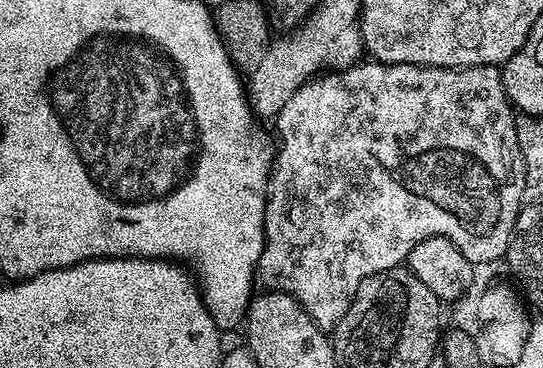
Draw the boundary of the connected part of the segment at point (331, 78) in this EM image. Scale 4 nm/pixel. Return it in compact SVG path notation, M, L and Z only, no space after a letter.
M361 61L355 67L345 67L335 73L324 73L308 80L274 116L280 143L278 139L278 150L274 155L270 176L264 218L264 248L258 268L259 282L264 282L265 288L293 295L318 326L334 329L338 321L342 321L346 309L350 309L362 280L374 273L401 266L407 260L410 249L431 235L441 235L454 241L454 245L462 249L462 253L473 265L492 263L495 259L503 260L508 254L508 243L512 239L512 230L516 227L524 192L523 155L518 145L516 120L517 116L504 88L504 76L500 67L419 67L405 63Z

